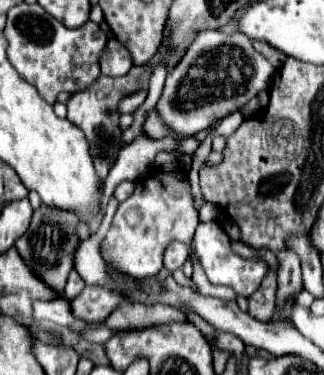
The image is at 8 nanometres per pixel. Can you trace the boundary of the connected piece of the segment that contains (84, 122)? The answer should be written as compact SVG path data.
M147 65L133 67L123 77L105 77L105 75L101 75L101 77L97 77L97 81L93 85L85 87L83 91L71 93L71 97L67 101L67 119L85 133L85 139L87 139L89 149L91 149L95 171L99 173L101 179L107 177L107 173L109 173L109 169L111 169L111 165L113 165L113 161L117 159L117 153L119 153L121 129L119 129L117 103L125 95L129 95L137 89L147 89L149 77L151 77L151 69Z

